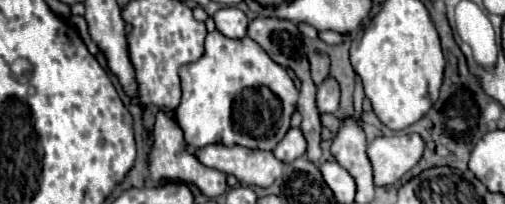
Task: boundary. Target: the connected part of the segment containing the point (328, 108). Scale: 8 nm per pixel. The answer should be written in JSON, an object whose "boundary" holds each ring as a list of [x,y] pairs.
{"boundary":[[[325,79],[317,87],[317,109],[319,113],[337,113],[339,109],[339,85],[335,79]]]}

